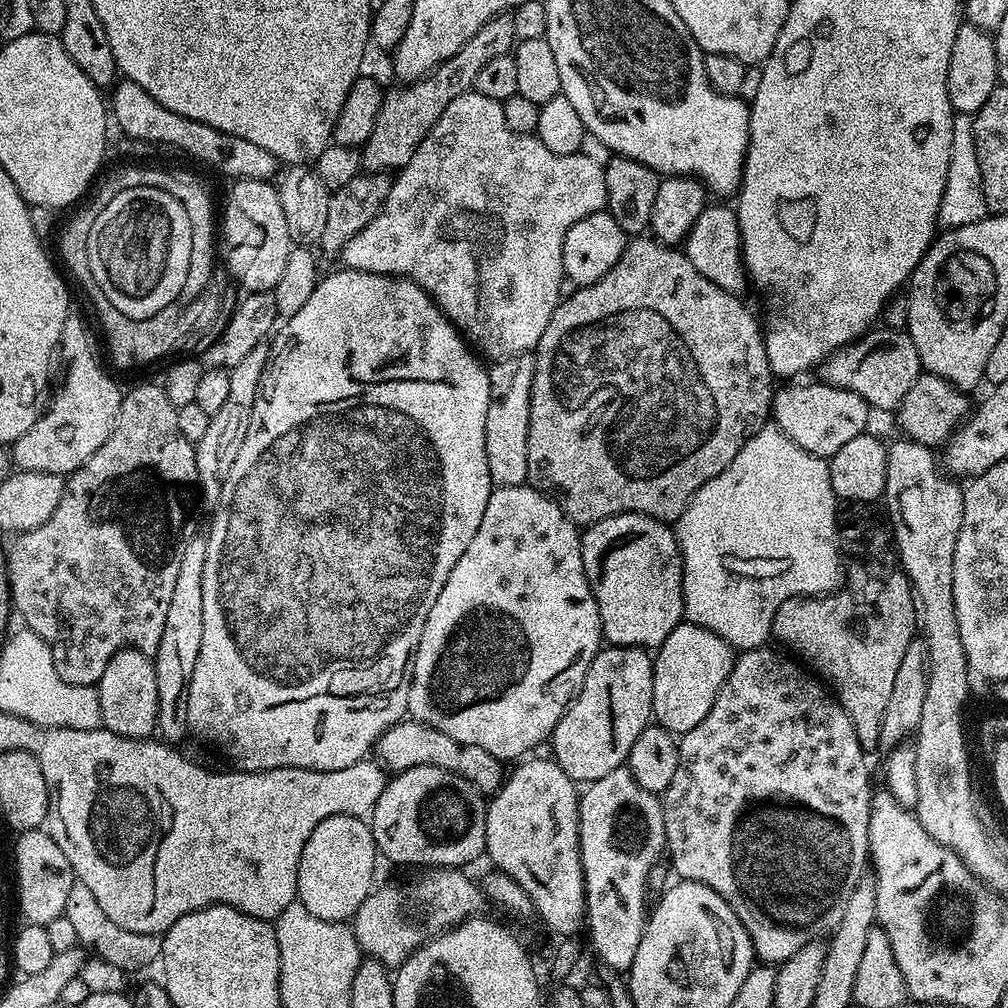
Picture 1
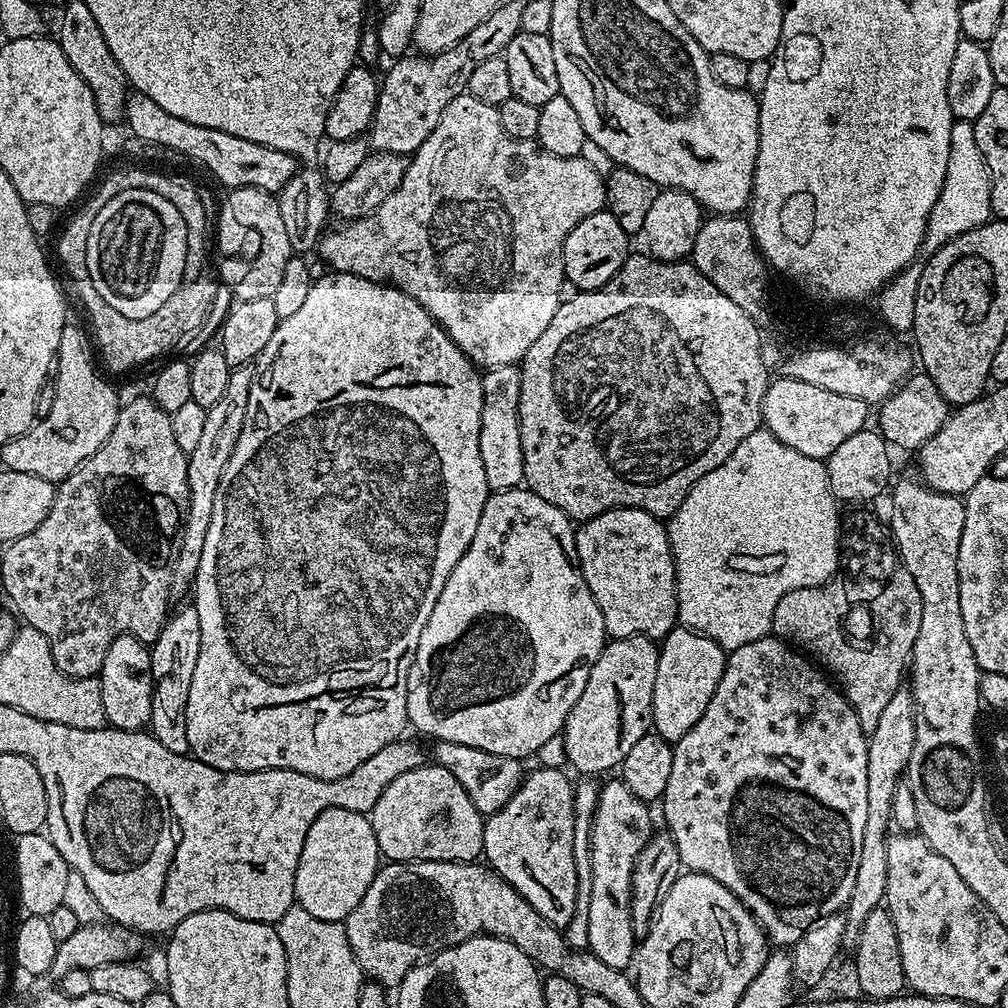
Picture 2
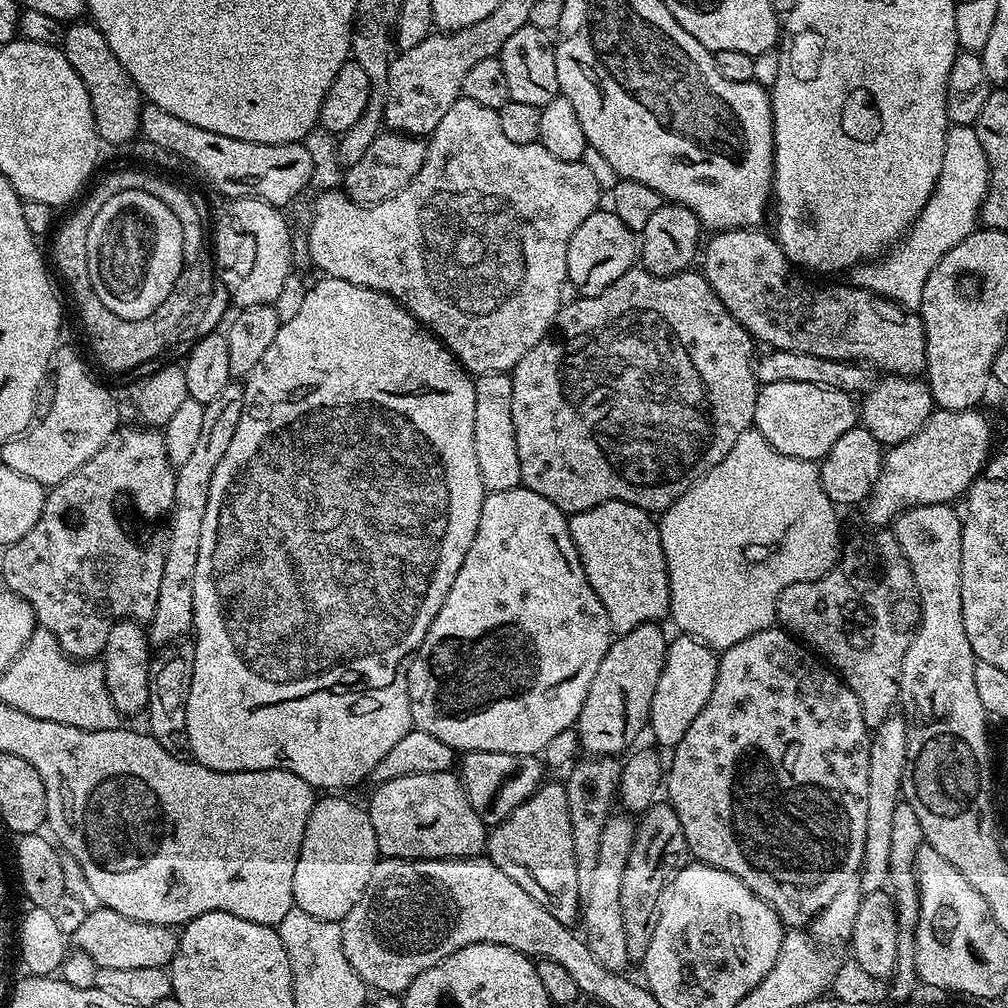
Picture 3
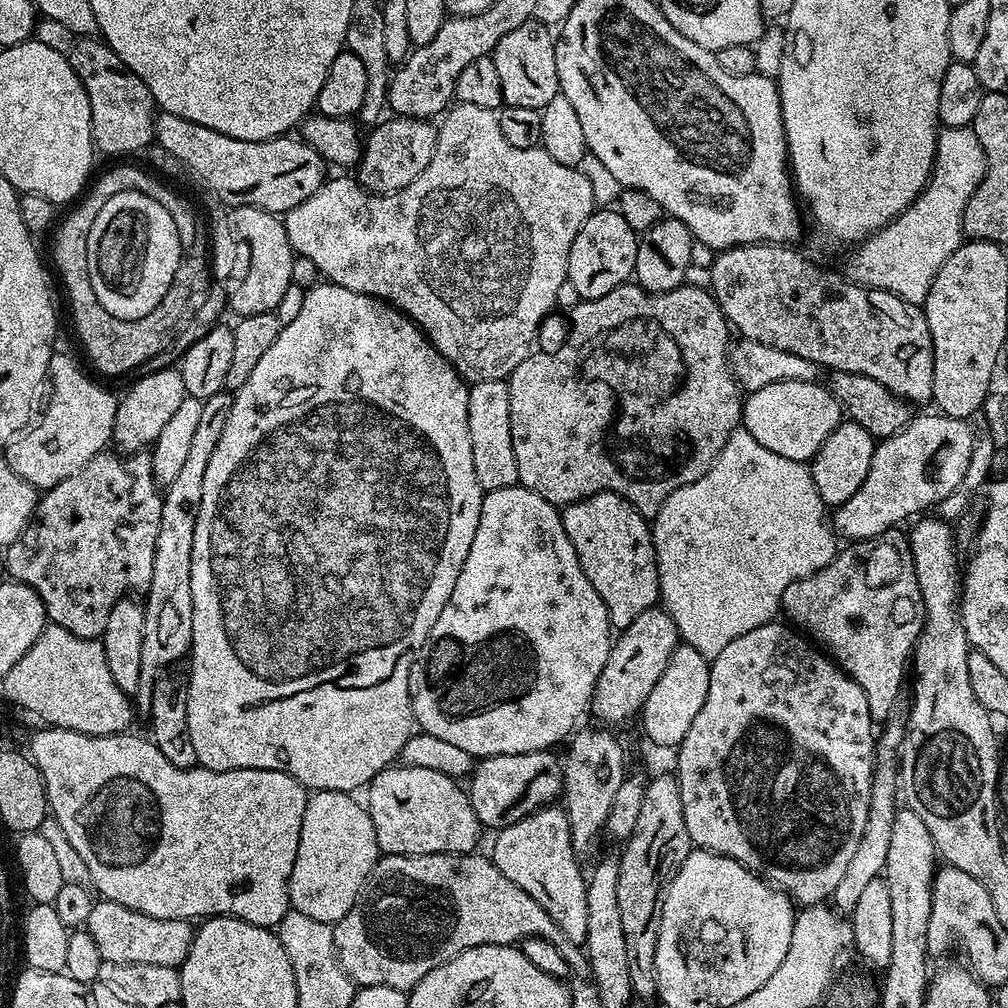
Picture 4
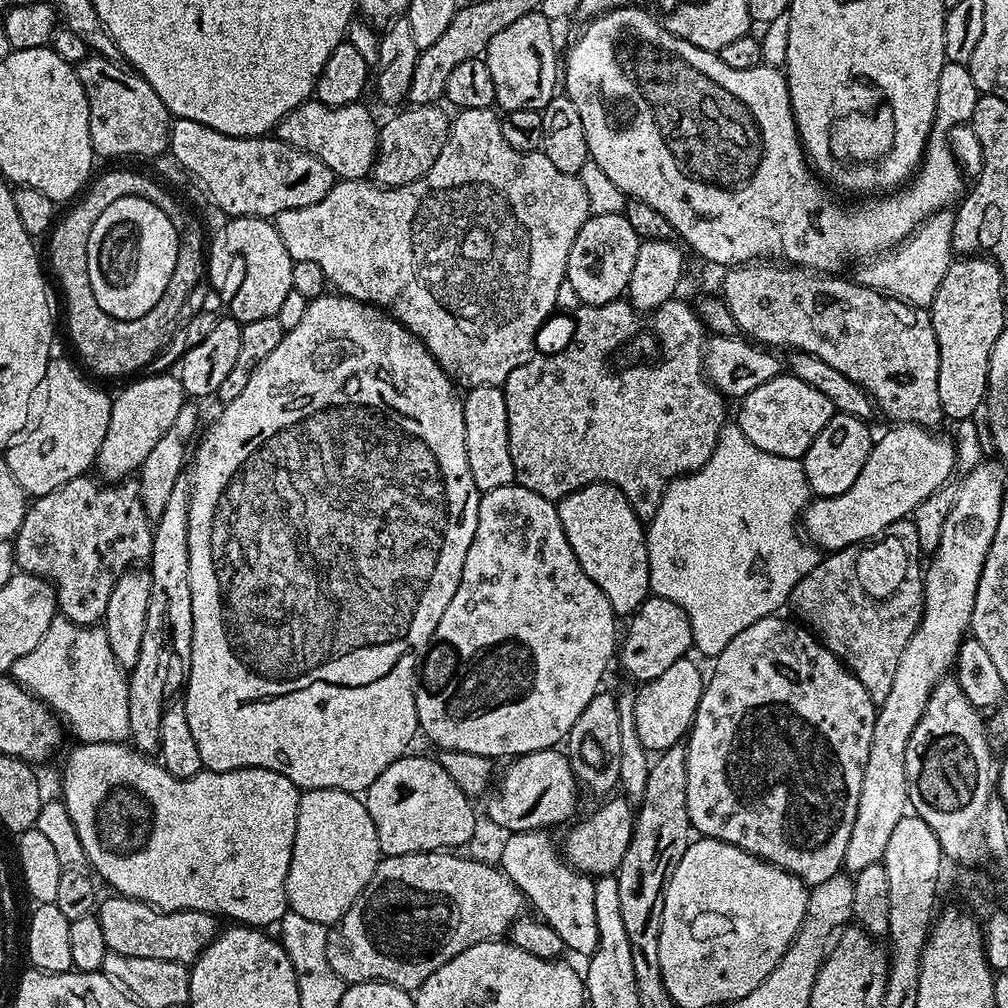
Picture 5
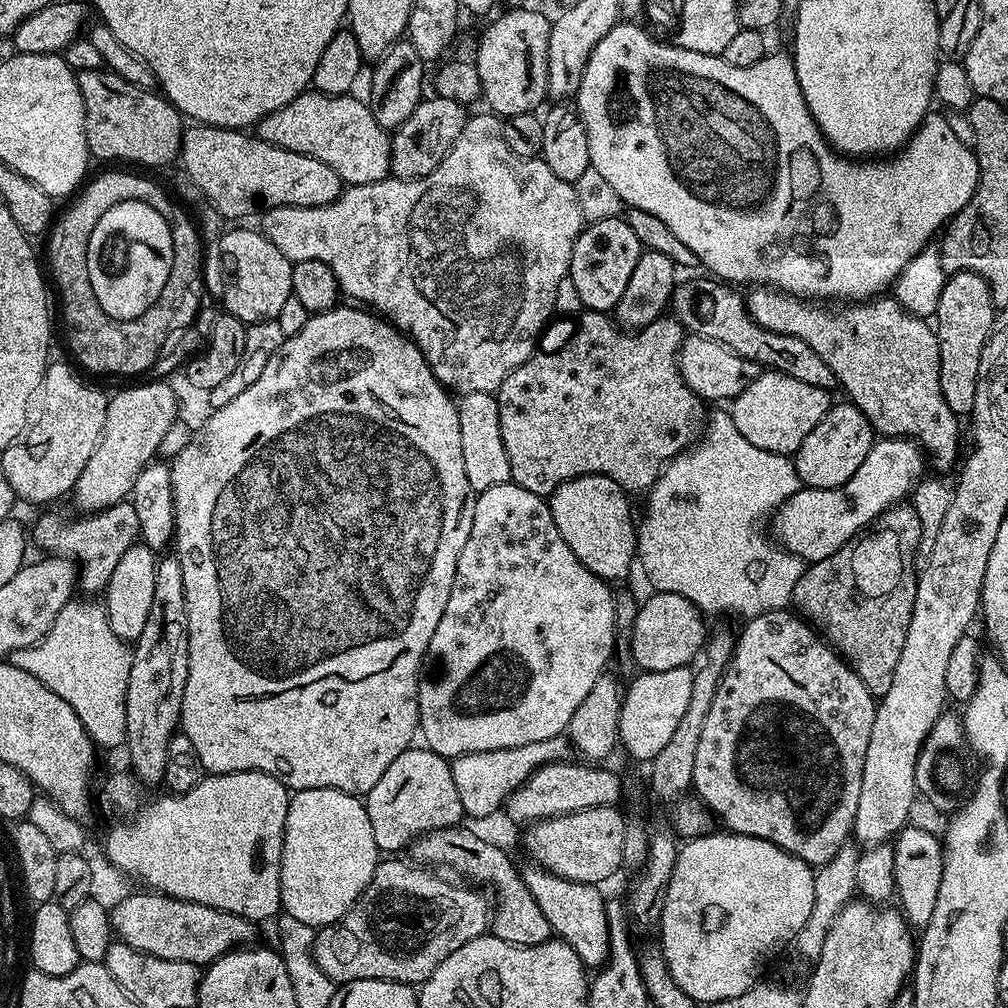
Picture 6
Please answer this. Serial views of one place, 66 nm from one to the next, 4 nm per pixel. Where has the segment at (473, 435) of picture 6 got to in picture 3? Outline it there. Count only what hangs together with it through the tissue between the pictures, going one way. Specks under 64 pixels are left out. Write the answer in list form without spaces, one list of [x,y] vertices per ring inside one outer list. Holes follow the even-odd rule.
[[[499,372],[475,377],[475,381],[474,454],[478,454],[478,474],[482,474],[485,493],[521,487],[514,418],[510,414],[510,398],[514,398],[512,377],[509,373]]]

